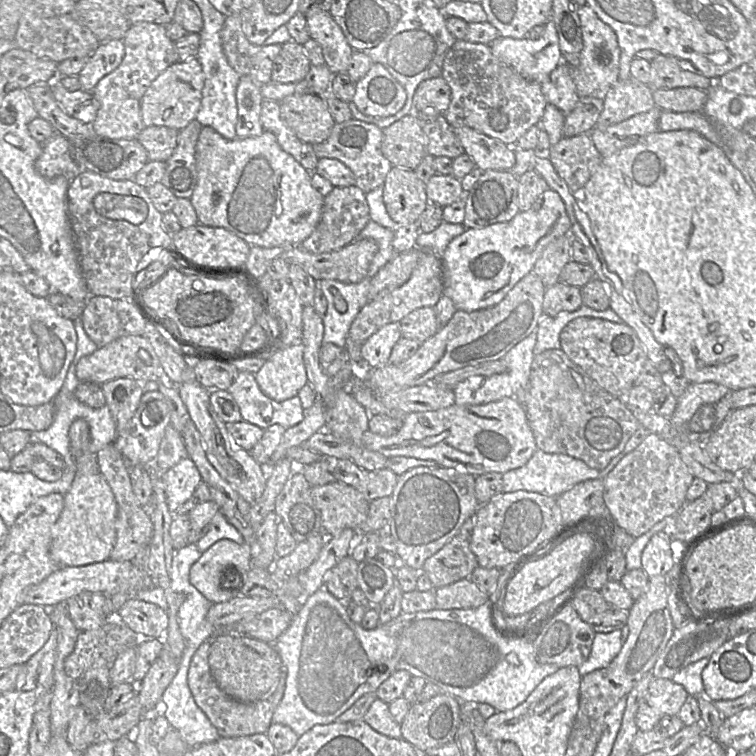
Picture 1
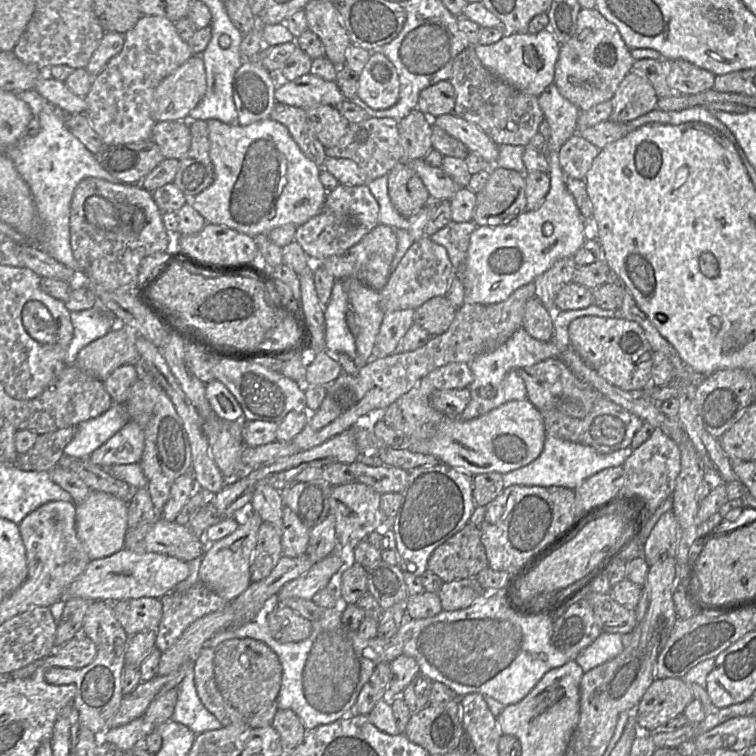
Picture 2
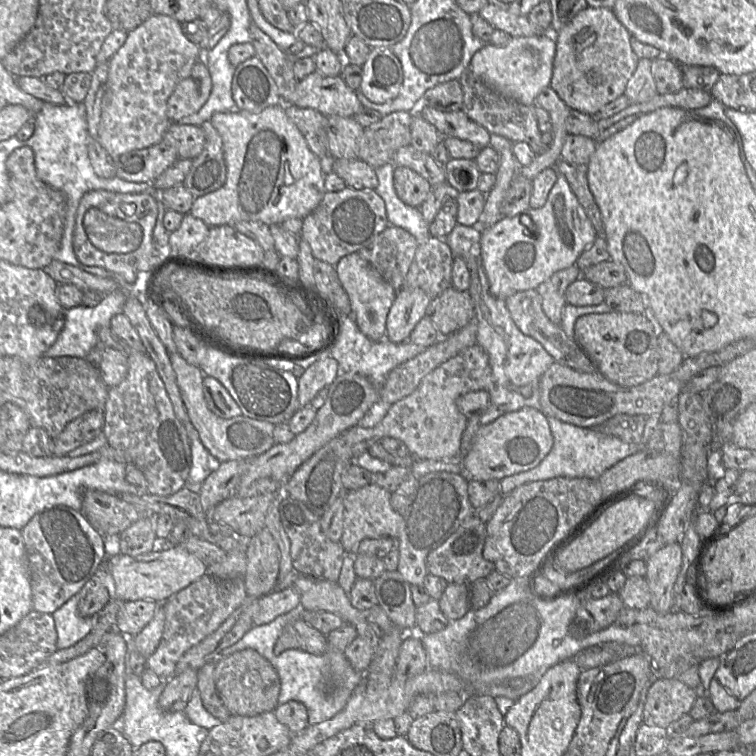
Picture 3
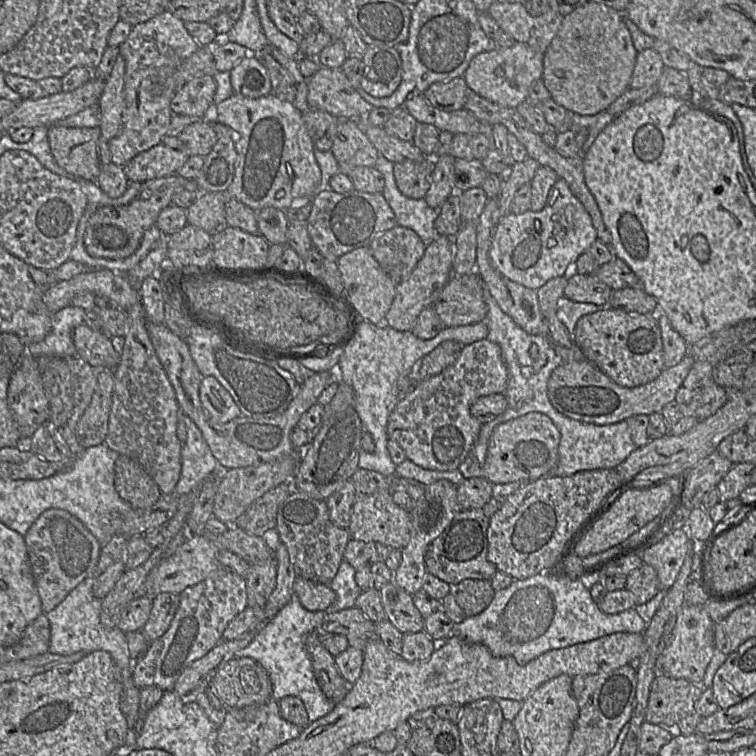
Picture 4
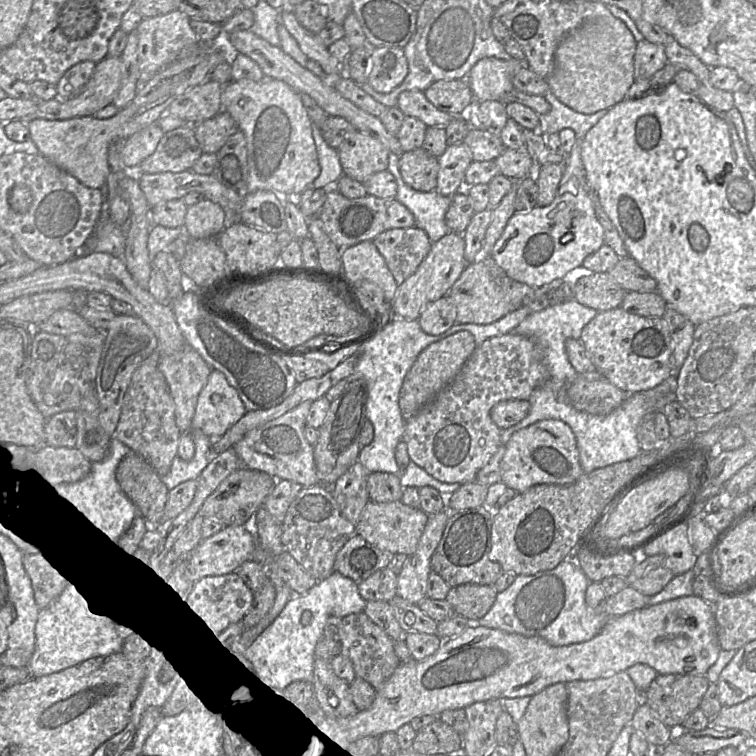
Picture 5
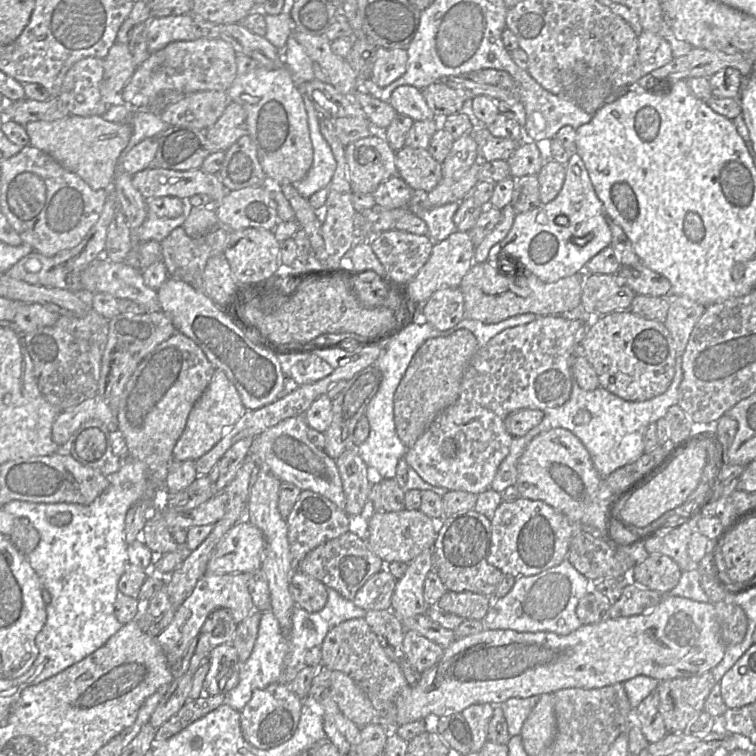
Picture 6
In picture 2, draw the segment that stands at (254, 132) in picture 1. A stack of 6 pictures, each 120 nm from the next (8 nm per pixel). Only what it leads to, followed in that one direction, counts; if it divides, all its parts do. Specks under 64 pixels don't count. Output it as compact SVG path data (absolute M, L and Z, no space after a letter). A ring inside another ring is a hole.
M244 60L236 71L233 99L237 123L246 126L270 118L276 104L277 79L264 67Z

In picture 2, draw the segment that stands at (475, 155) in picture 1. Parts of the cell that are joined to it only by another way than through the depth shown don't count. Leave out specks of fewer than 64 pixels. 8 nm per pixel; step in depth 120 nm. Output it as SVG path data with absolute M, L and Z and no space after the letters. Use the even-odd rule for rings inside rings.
M453 112L431 119L432 124L461 141L470 152L479 154L488 163L494 165L499 154L499 145L477 125L458 117Z

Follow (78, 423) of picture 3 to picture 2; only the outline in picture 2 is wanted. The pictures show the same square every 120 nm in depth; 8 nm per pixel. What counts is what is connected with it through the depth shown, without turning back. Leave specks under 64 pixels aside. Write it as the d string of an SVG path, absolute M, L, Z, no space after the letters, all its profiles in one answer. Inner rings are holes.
M70 426L38 435L34 446L18 456L16 465L25 471L50 471L64 455L64 448L73 439L76 429Z

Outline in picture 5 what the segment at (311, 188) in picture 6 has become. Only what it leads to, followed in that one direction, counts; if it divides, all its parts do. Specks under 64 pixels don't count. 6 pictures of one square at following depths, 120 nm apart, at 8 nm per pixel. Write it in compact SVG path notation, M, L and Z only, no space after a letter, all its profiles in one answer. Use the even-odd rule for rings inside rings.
M312 123L312 135L316 145L320 174L313 181L309 188L312 189L330 189L337 183L343 175L343 168L340 163L337 149L330 147L317 125Z

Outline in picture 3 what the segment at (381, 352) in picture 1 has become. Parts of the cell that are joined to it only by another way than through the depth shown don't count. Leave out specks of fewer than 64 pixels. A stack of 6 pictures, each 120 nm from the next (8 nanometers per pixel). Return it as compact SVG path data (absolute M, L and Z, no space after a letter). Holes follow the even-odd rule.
M421 288L400 289L387 316L386 338L393 343L408 340L415 325L426 315L430 301L430 296Z

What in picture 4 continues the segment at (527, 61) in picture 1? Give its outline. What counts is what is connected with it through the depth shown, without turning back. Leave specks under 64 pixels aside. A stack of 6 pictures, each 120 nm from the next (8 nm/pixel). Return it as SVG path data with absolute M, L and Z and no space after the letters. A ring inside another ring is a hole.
M516 42L513 46L497 47L472 58L464 75L467 86L487 100L504 107L516 108L528 99L529 86L543 75L544 54L529 45Z

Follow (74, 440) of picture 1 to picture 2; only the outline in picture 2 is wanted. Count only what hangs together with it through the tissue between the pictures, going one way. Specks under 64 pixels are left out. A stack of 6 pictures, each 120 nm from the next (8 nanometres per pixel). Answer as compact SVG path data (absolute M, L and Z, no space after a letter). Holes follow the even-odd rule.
M92 491L83 501L76 504L76 532L89 558L106 558L124 547L127 531L128 503L105 492Z

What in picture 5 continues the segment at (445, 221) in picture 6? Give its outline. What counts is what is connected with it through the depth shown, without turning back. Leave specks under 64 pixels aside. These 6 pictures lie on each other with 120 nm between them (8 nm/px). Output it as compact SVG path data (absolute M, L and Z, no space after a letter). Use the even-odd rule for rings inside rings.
M390 153L388 171L397 182L395 199L402 203L414 216L415 227L426 232L434 243L450 232L445 223L445 214L451 203L451 197L436 190L420 192L408 186L399 170L399 154Z

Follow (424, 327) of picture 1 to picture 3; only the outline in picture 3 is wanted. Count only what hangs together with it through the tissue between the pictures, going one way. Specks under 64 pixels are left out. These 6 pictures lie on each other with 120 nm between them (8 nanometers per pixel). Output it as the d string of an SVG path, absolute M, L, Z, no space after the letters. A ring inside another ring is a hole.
M450 286L432 298L426 309L440 335L451 334L474 318L474 306L468 290L459 291Z

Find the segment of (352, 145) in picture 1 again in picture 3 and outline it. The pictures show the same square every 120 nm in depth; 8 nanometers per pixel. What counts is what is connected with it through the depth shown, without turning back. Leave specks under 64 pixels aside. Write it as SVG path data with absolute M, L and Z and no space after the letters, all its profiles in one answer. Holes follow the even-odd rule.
M397 111L364 128L358 142L358 159L377 169L392 163L397 150L411 143L412 113Z

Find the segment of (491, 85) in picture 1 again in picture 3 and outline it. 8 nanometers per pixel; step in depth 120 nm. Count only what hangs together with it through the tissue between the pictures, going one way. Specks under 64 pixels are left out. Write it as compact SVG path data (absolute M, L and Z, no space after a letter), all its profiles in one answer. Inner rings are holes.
M469 66L462 72L458 81L463 91L461 110L490 134L503 136L511 142L525 142L536 155L544 153L549 148L541 140L542 132L538 128L534 105L525 105L500 94L476 77Z

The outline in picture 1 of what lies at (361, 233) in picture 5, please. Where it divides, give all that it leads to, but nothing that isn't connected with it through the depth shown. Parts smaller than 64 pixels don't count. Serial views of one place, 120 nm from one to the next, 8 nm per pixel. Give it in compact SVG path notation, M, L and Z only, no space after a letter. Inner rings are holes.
M356 185L333 187L324 197L324 205L319 223L300 246L314 254L341 249L352 243L370 220L366 193Z

